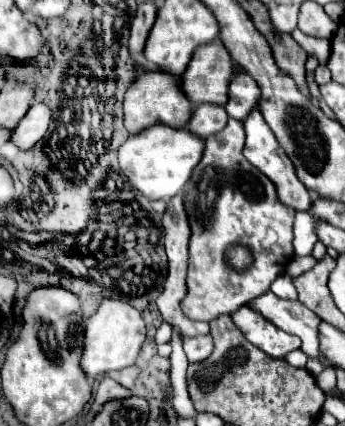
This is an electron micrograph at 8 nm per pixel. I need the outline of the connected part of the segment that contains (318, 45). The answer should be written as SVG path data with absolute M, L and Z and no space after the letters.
M295 29L293 33L293 39L309 53L309 55L315 55L319 59L319 63L327 63L327 57L329 57L329 41L327 39L317 39L317 37L309 37L309 35L303 35L299 29Z

